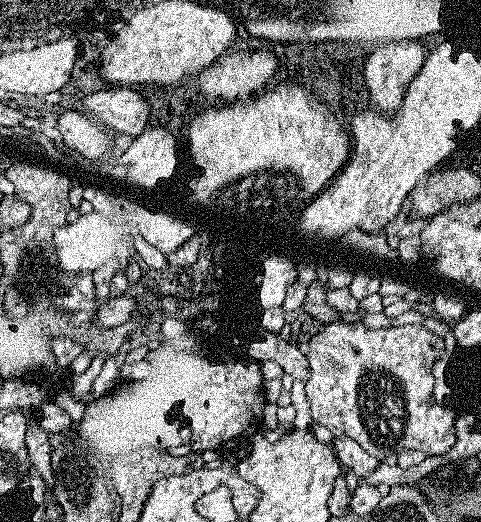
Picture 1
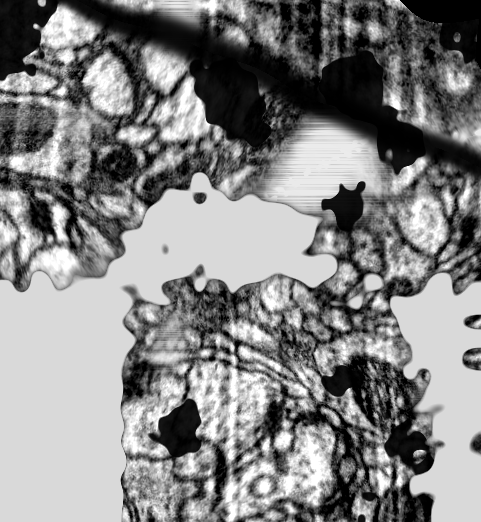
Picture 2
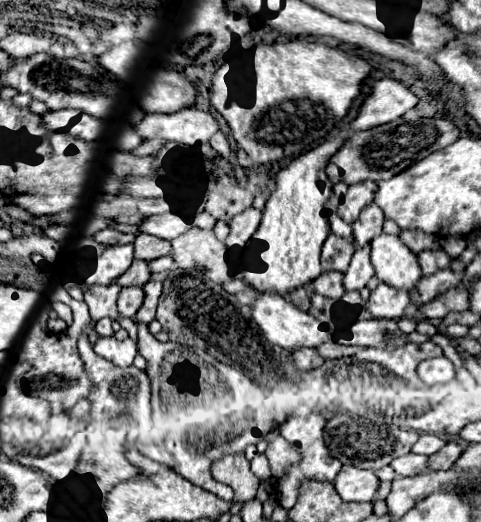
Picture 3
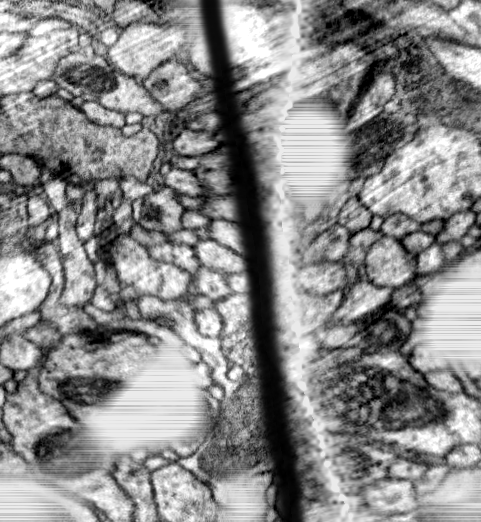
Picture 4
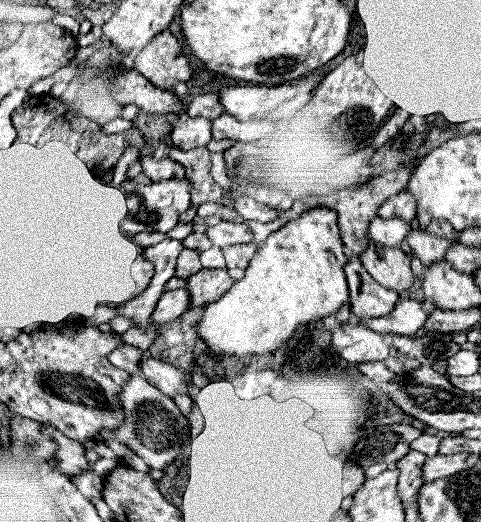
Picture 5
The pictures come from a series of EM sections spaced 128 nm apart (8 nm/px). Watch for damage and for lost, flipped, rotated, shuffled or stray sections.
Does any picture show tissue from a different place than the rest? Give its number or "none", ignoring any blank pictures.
none

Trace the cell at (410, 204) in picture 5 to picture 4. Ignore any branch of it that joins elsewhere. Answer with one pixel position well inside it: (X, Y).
(352, 214)

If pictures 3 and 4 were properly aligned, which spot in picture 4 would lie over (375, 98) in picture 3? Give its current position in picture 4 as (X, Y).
(365, 91)

